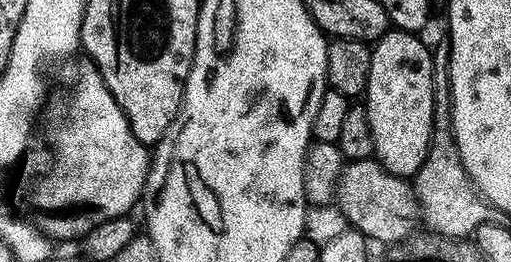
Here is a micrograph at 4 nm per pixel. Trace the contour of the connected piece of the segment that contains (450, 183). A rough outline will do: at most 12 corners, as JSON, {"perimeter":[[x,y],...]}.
{"perimeter":[[451,38],[433,45],[434,133],[416,177],[434,234],[474,236],[493,208],[452,129]]}

